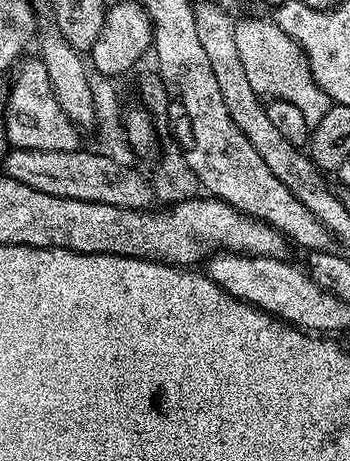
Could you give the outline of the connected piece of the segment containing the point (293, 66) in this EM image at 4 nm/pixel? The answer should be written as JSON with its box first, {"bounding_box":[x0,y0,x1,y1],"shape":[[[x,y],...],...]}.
{"bounding_box":[236,18,312,99],"shape":[[[241,18],[236,25],[236,40],[238,41],[238,57],[242,59],[242,65],[246,69],[246,77],[250,77],[250,89],[260,89],[260,97],[263,97],[267,91],[280,93],[280,98],[282,98],[282,91],[290,93],[296,99],[300,99],[300,95],[304,97],[304,89],[298,89],[298,83],[300,83],[300,87],[304,87],[304,75],[312,73],[312,71],[309,67],[305,71],[300,71],[303,56],[298,55],[300,46],[277,23],[269,20],[267,23],[264,19],[243,20]]]}

